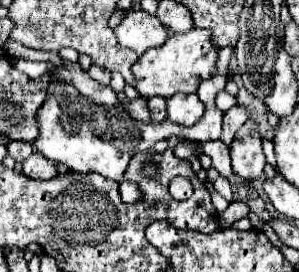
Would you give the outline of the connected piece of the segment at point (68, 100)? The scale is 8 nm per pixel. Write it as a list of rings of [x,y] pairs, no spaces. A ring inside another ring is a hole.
[[[221,48],[219,50],[219,64],[217,64],[217,74],[211,80],[201,82],[197,91],[200,100],[205,104],[205,114],[195,126],[175,126],[175,122],[135,122],[121,106],[117,108],[107,108],[91,102],[89,98],[83,98],[75,86],[67,82],[51,82],[47,90],[47,100],[39,108],[39,138],[35,140],[35,150],[45,154],[47,158],[67,164],[69,170],[75,172],[97,172],[105,178],[111,180],[123,180],[123,172],[131,160],[131,156],[139,150],[149,150],[157,140],[163,138],[185,138],[189,142],[209,142],[209,140],[219,140],[221,136],[221,116],[223,112],[215,108],[215,96],[225,88],[227,78],[223,76],[229,68],[231,62],[231,52],[233,48]]]

